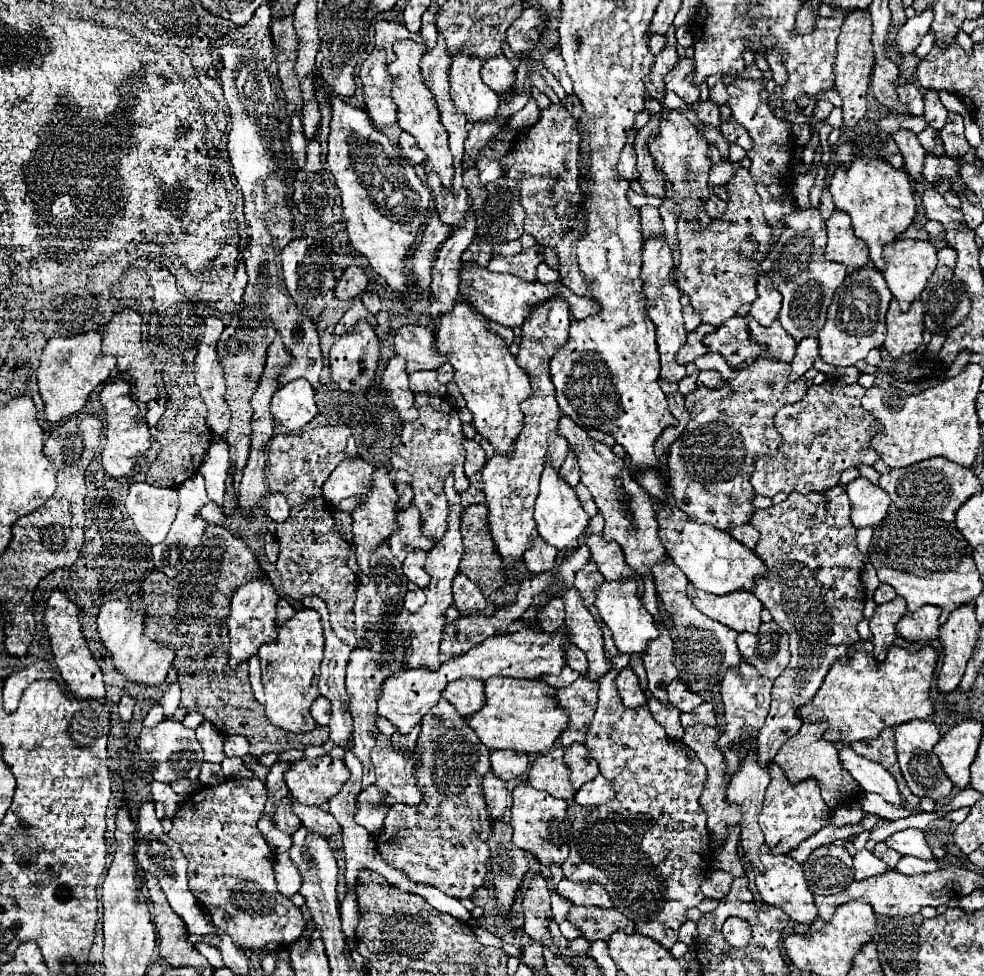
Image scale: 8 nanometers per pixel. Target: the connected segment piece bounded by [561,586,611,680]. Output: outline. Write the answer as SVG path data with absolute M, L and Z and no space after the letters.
M575 586L565 588L561 598L565 602L565 624L571 634L571 644L581 648L589 660L589 670L585 676L599 680L611 668L603 654L603 634L591 612L585 608L583 596Z

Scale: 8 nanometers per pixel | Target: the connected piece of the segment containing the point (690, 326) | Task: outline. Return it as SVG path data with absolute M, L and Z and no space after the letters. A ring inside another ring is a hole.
M685 306L685 308L683 308L683 318L685 318L685 330L687 330L687 332L693 332L693 330L701 324L699 314L695 314L695 312L691 310L691 306Z

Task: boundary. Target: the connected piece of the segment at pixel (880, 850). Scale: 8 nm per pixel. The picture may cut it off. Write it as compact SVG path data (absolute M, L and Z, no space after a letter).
M877 842L877 844L875 844L873 854L875 854L879 860L883 860L889 868L895 868L895 866L897 866L897 862L899 862L899 858L901 858L901 854L899 854L899 852L895 852L891 846L887 846L885 842Z

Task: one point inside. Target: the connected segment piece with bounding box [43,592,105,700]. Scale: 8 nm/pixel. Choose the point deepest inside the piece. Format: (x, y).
(83, 678)

